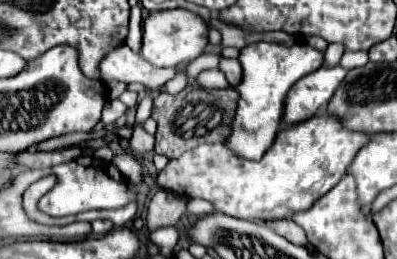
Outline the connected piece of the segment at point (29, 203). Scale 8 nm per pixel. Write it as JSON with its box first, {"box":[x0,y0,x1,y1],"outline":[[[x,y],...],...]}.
{"box":[24,174,58,225],"outline":[[[51,174],[46,176],[36,183],[32,183],[26,193],[24,193],[24,209],[26,209],[26,215],[32,219],[32,221],[38,221],[42,225],[58,225],[58,219],[56,217],[48,217],[44,213],[38,211],[36,203],[38,203],[38,197],[48,193],[52,187],[56,184],[57,179],[55,175]]]}

